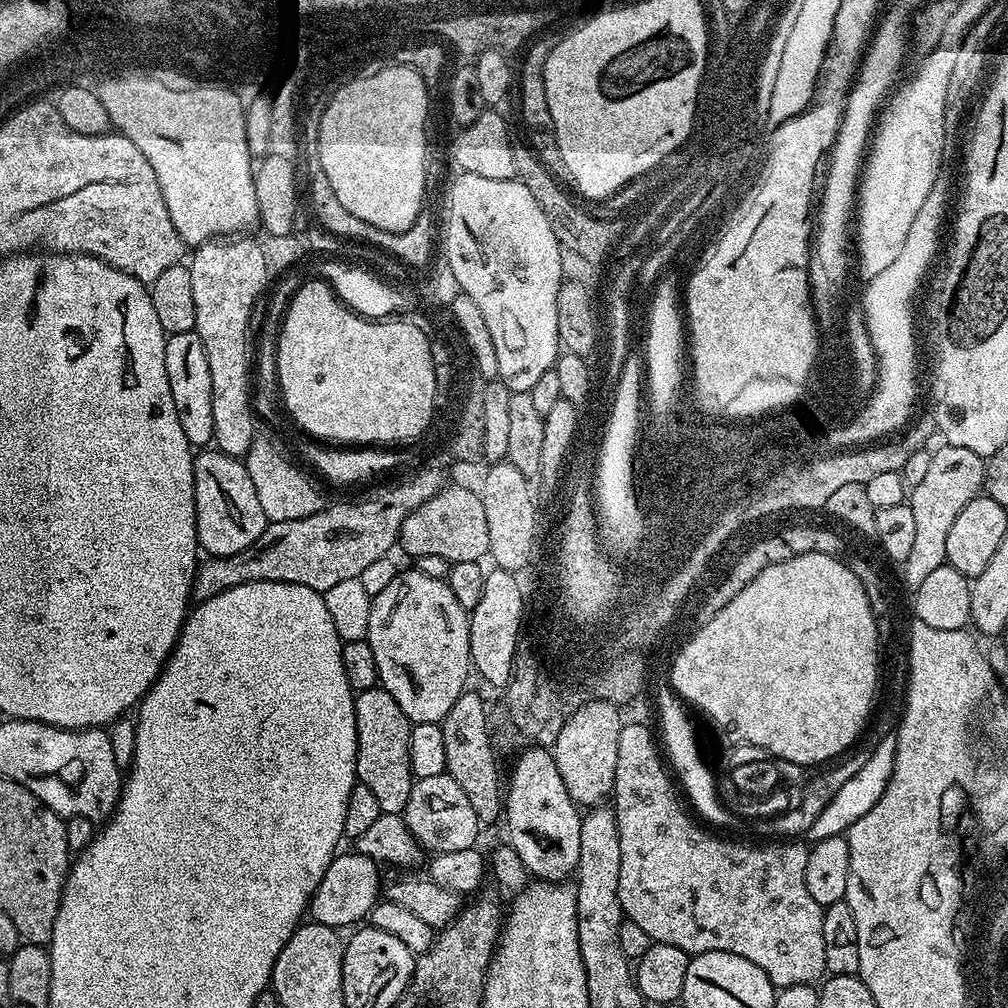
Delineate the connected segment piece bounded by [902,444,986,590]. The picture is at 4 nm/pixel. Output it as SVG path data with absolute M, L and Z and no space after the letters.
M944 444L935 449L930 458L930 466L918 486L910 489L910 503L914 514L914 542L910 546L910 558L902 565L904 580L909 589L915 590L931 572L946 563L946 537L950 535L950 526L954 518L962 514L966 502L981 495L986 475L985 457L974 454L962 446Z

